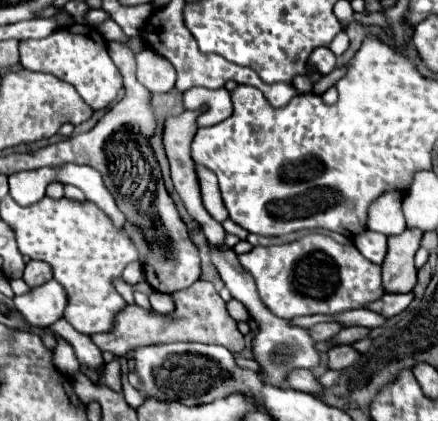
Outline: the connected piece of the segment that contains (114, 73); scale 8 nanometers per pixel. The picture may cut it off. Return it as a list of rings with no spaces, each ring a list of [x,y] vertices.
[[[73,23],[42,40],[20,42],[20,64],[32,72],[48,72],[60,80],[70,82],[92,110],[106,108],[123,87],[122,76],[108,56],[106,42],[94,27]]]

